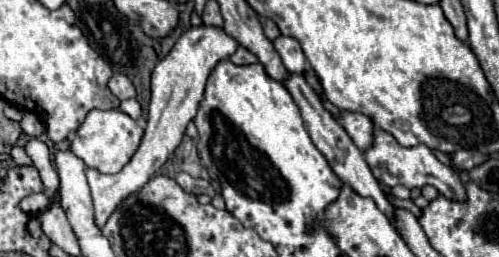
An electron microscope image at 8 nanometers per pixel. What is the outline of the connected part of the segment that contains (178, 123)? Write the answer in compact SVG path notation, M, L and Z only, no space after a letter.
M192 26L186 30L170 54L160 60L152 72L152 98L148 106L148 126L144 130L144 138L132 160L116 174L102 174L94 168L86 170L92 202L94 202L94 224L102 228L108 220L108 216L116 210L120 200L124 196L140 190L150 176L154 176L162 164L168 160L168 156L178 148L182 142L182 136L186 132L186 124L194 120L198 106L204 98L204 84L210 76L210 72L216 68L220 60L226 60L236 52L238 44L232 40L222 28L208 28L208 26Z

